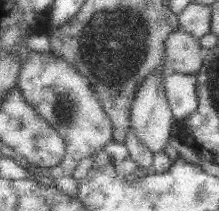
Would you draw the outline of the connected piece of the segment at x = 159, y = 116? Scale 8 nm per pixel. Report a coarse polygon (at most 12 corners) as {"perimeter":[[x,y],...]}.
{"perimeter":[[163,75],[134,92],[129,127],[153,154],[162,152],[174,120]]}

